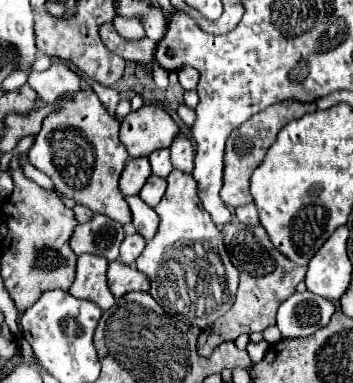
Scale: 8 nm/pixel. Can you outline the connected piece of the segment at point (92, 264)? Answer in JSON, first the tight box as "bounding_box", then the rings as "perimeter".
{"bounding_box":[70,254,116,310],"perimeter":[[[94,254],[78,256],[78,272],[74,284],[70,286],[70,294],[74,298],[90,300],[98,304],[102,310],[108,310],[116,302],[116,298],[108,288],[106,270],[108,270],[106,258]]]}

